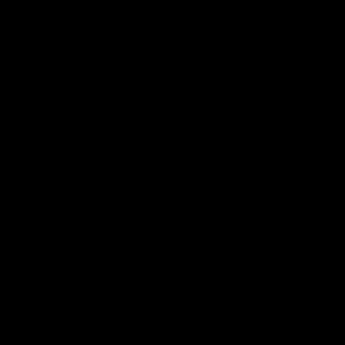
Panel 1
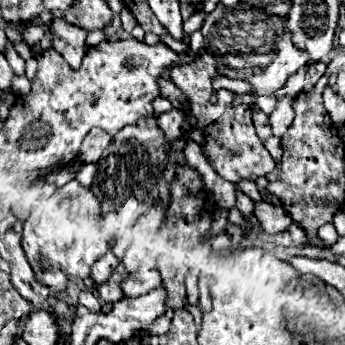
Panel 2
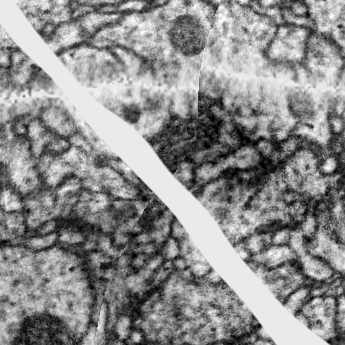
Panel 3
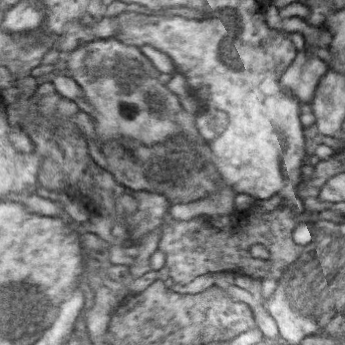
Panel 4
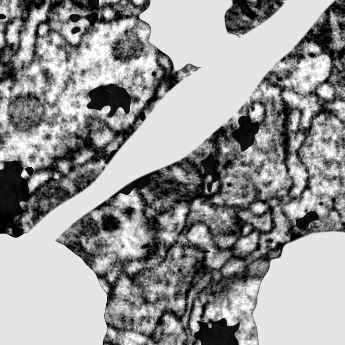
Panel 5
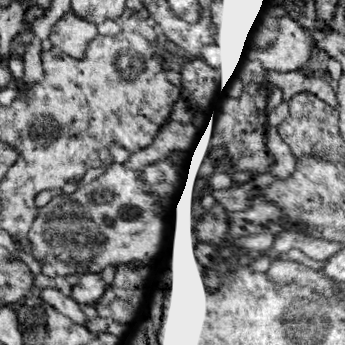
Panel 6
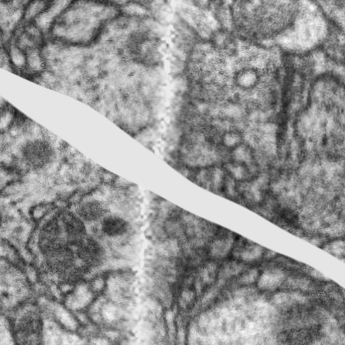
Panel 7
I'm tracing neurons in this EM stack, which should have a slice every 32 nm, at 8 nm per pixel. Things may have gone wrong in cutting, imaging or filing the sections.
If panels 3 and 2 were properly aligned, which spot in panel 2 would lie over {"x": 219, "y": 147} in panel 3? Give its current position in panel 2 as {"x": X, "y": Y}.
{"x": 152, "y": 147}

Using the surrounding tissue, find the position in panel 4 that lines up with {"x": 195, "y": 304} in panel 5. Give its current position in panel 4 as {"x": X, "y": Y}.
{"x": 53, "y": 205}

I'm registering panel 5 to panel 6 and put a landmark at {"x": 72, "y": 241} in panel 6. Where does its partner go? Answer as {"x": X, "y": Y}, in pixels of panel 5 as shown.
{"x": 76, "y": 244}

